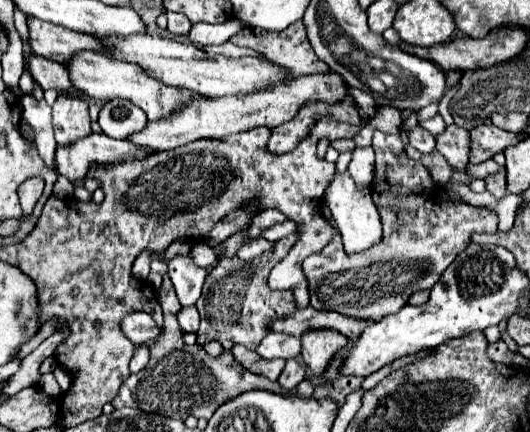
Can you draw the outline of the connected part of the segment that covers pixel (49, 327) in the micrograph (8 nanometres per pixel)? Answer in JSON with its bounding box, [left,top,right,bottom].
[16,319,55,359]

